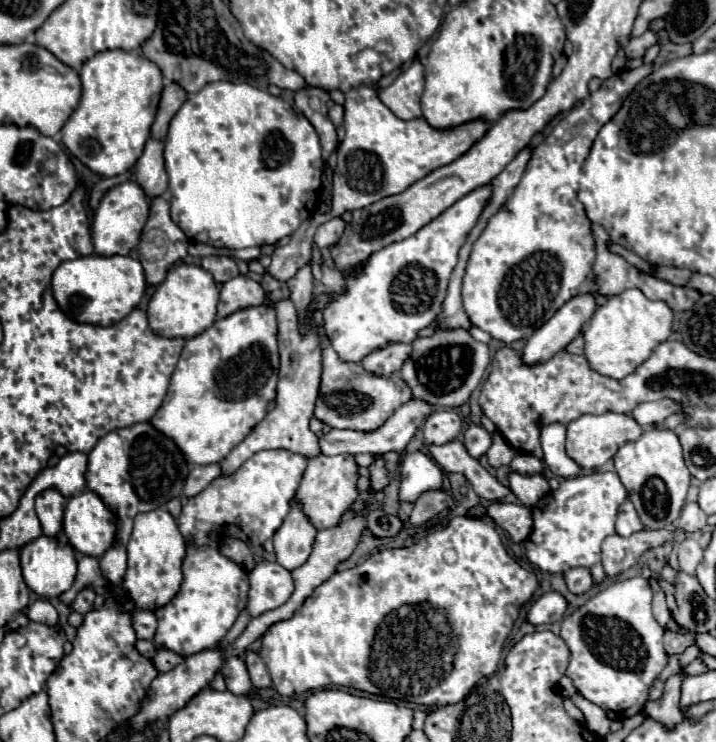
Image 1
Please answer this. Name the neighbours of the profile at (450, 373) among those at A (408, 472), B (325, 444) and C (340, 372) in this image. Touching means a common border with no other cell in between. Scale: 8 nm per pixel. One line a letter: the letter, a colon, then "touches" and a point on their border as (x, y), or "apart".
A: apart
B: touches (425, 401)
C: touches (406, 385)

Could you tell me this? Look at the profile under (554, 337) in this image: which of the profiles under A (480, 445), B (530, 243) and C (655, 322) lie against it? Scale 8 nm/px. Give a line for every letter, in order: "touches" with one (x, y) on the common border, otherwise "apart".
A: apart
B: touches (553, 315)
C: touches (588, 320)

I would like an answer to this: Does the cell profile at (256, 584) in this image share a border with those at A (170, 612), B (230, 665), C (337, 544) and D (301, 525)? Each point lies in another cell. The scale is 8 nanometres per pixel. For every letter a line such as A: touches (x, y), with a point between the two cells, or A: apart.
A: touches (248, 590)
B: apart
C: touches (284, 602)
D: touches (281, 565)

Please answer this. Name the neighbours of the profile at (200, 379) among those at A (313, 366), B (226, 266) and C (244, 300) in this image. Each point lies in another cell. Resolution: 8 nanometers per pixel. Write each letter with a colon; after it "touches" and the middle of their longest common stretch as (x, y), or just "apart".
A: touches (275, 385)
B: apart
C: touches (241, 309)

